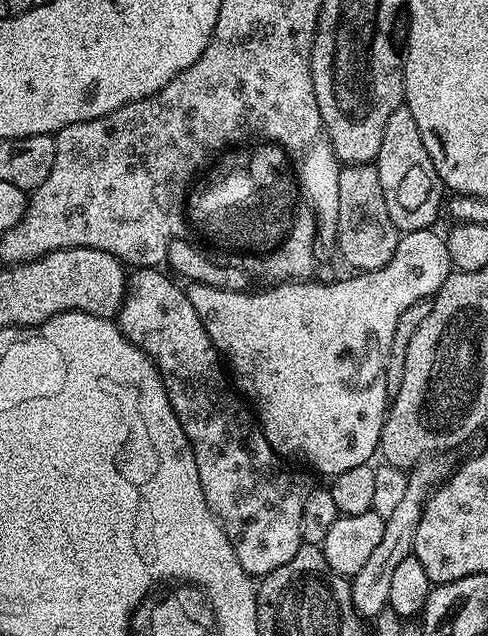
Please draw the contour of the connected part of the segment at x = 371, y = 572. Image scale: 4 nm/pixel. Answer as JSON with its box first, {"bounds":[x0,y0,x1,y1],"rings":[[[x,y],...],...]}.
{"bounds":[351,458,445,618],"rings":[[[425,458],[407,473],[406,494],[403,495],[402,502],[398,503],[394,512],[384,521],[382,530],[382,542],[378,542],[378,547],[370,553],[370,559],[366,566],[358,570],[358,574],[351,577],[352,601],[356,615],[361,618],[374,618],[383,608],[388,607],[390,598],[390,585],[394,570],[402,562],[402,558],[413,555],[412,543],[414,534],[418,530],[420,515],[424,509],[424,503],[428,501],[434,489],[445,479],[444,464],[440,458]]]}

